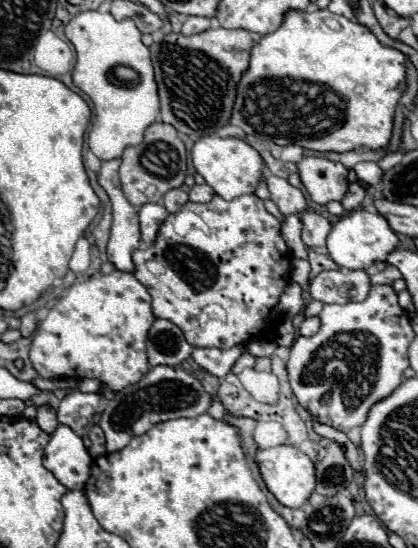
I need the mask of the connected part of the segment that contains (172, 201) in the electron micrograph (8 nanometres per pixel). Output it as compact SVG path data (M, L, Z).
M174 188L166 192L166 196L162 198L162 204L168 212L178 212L186 202L188 202L188 194L182 188Z

